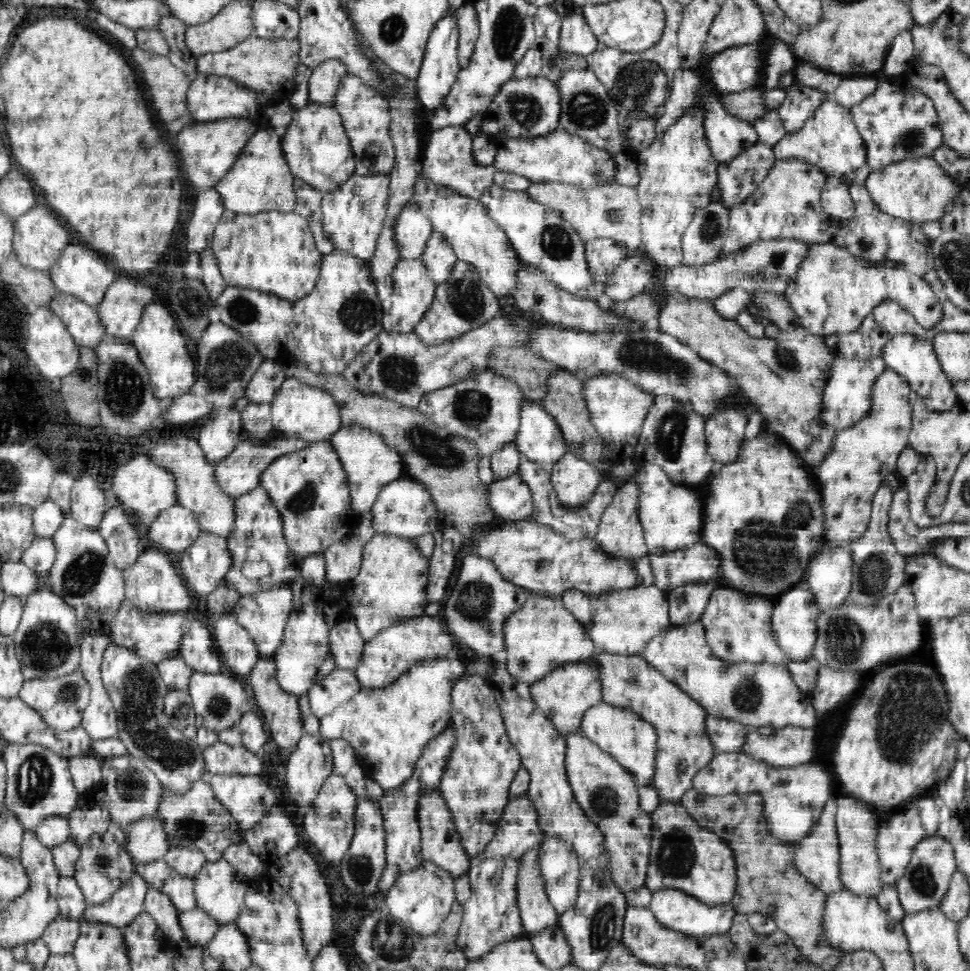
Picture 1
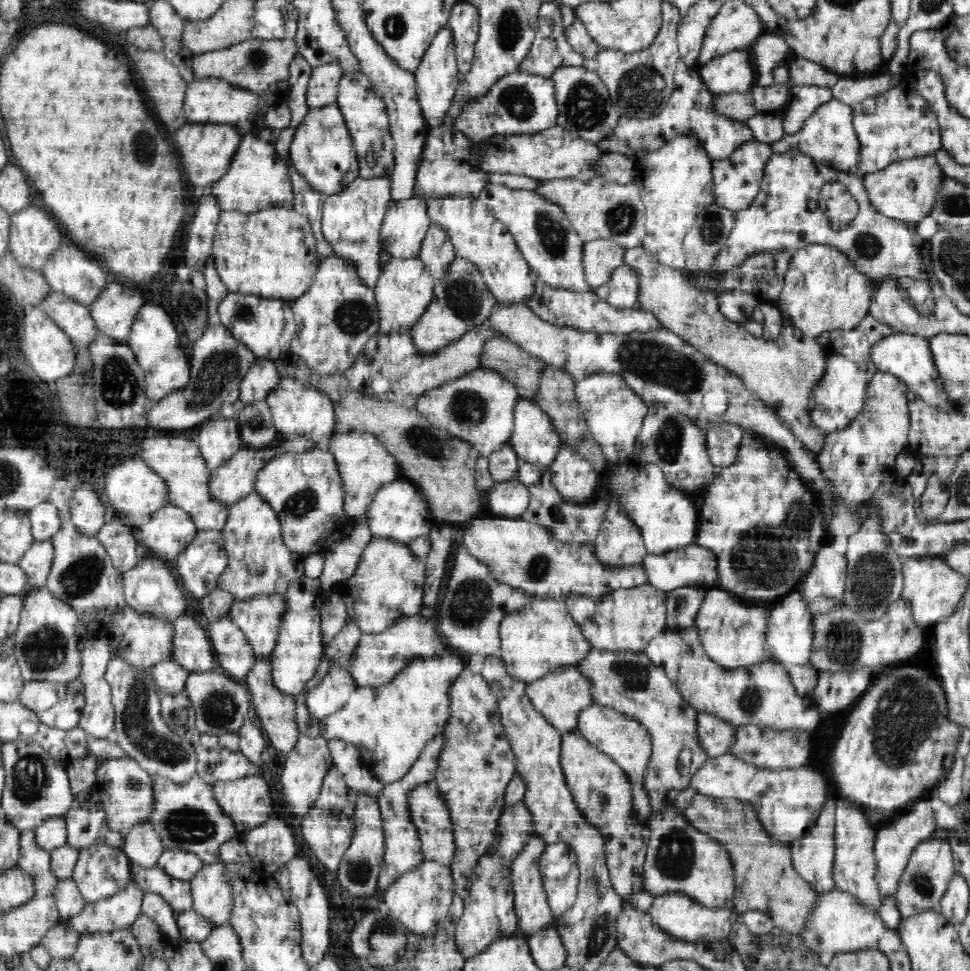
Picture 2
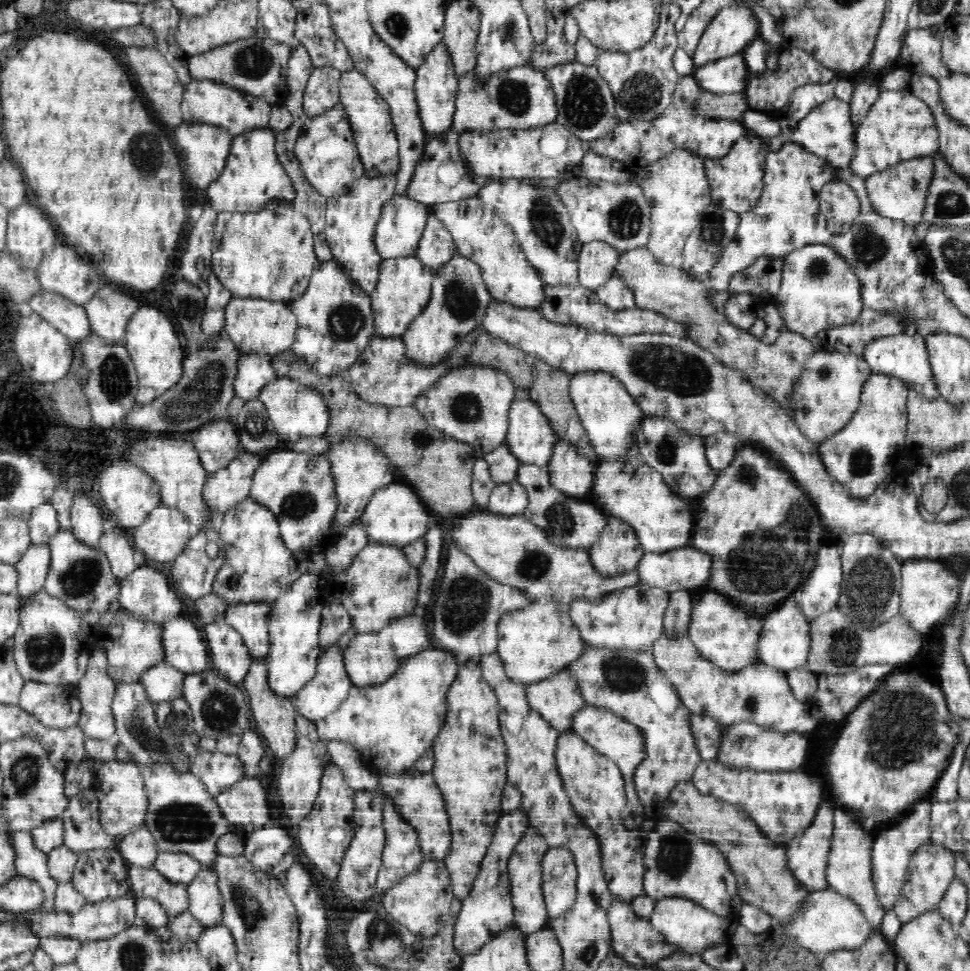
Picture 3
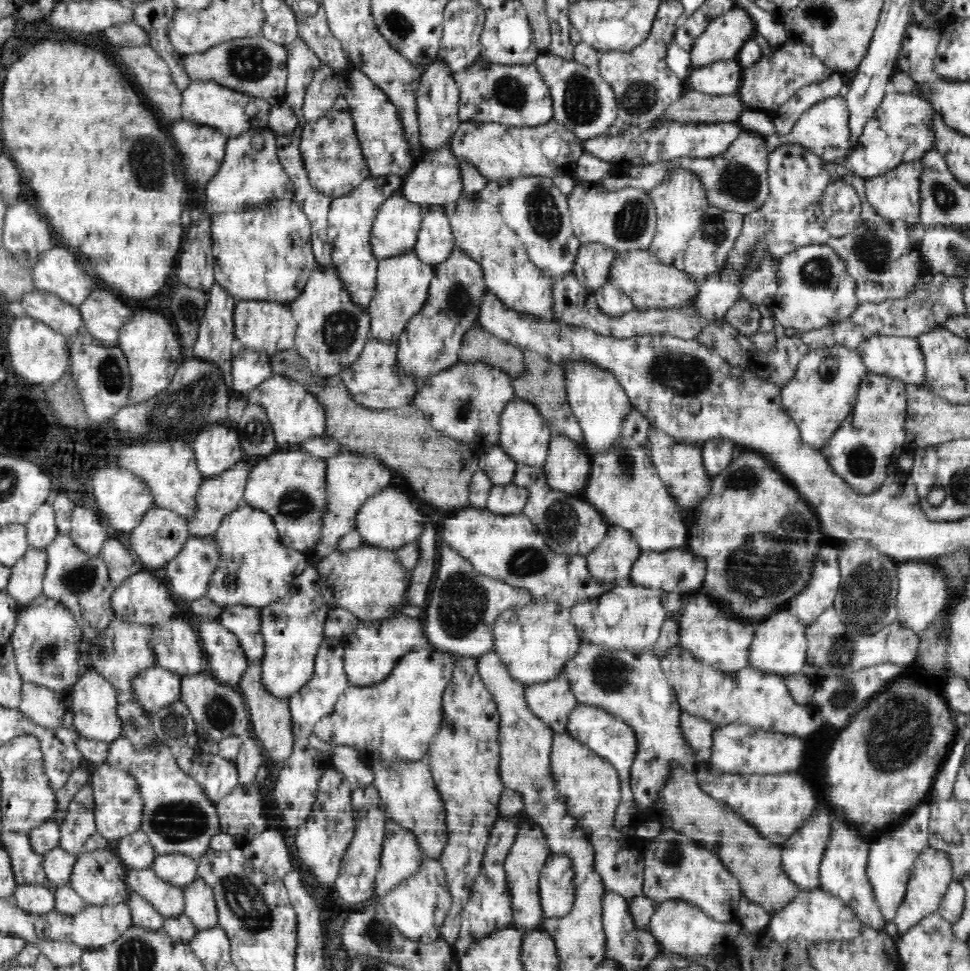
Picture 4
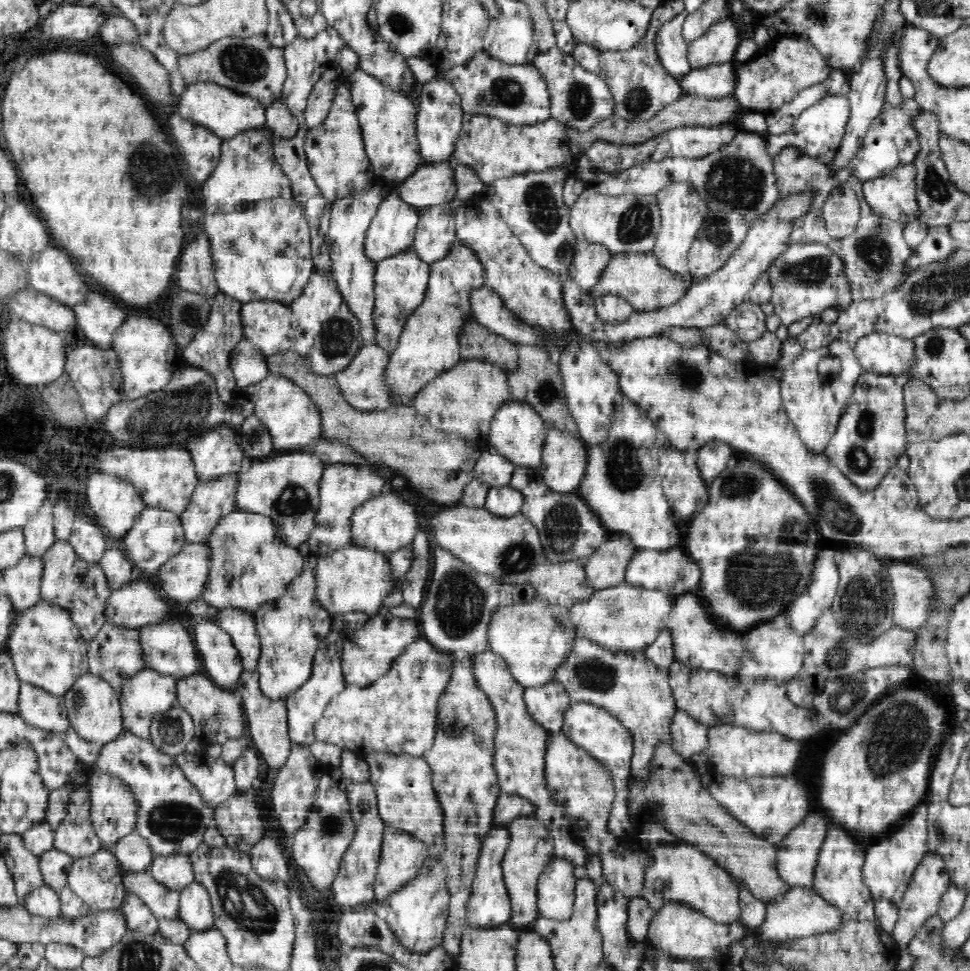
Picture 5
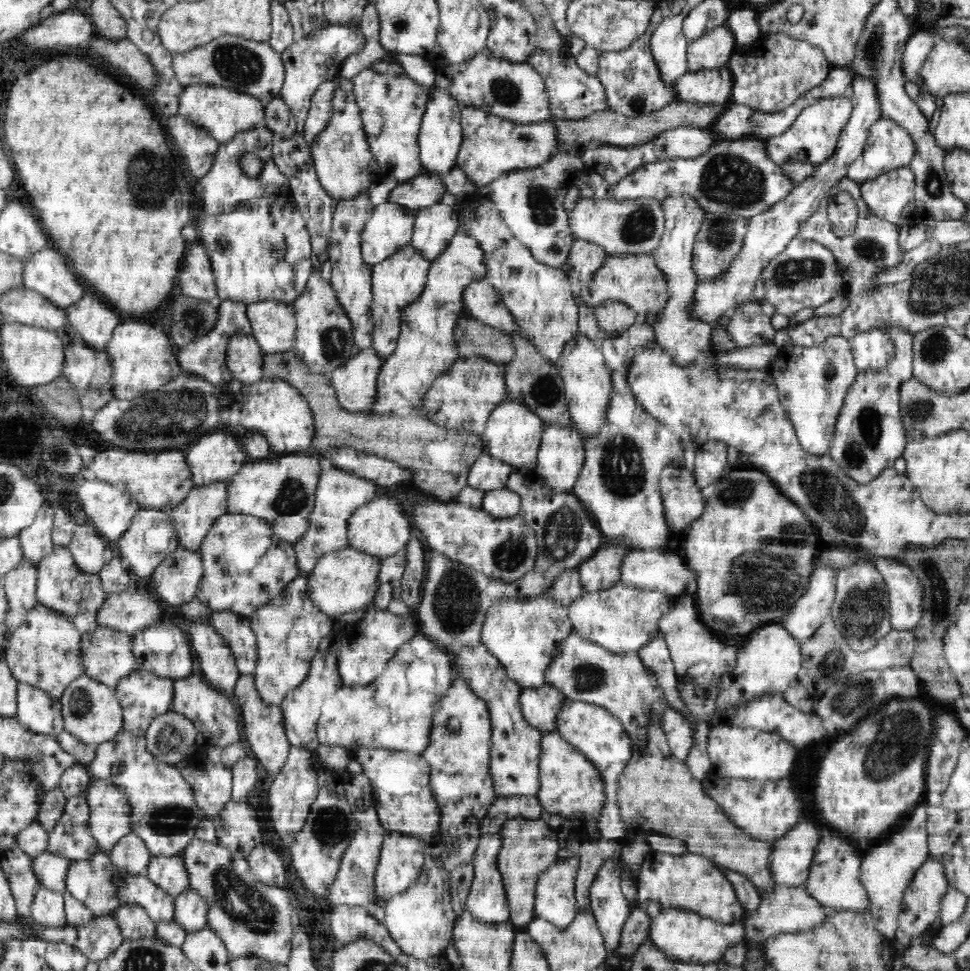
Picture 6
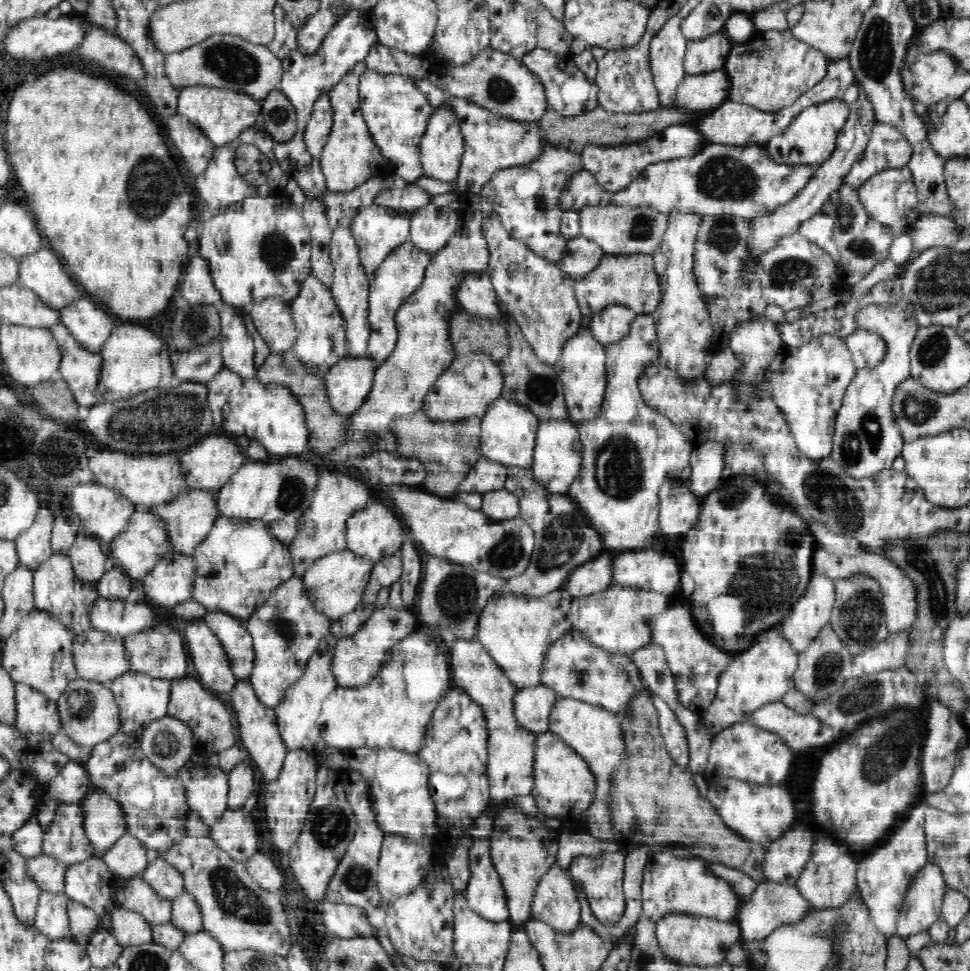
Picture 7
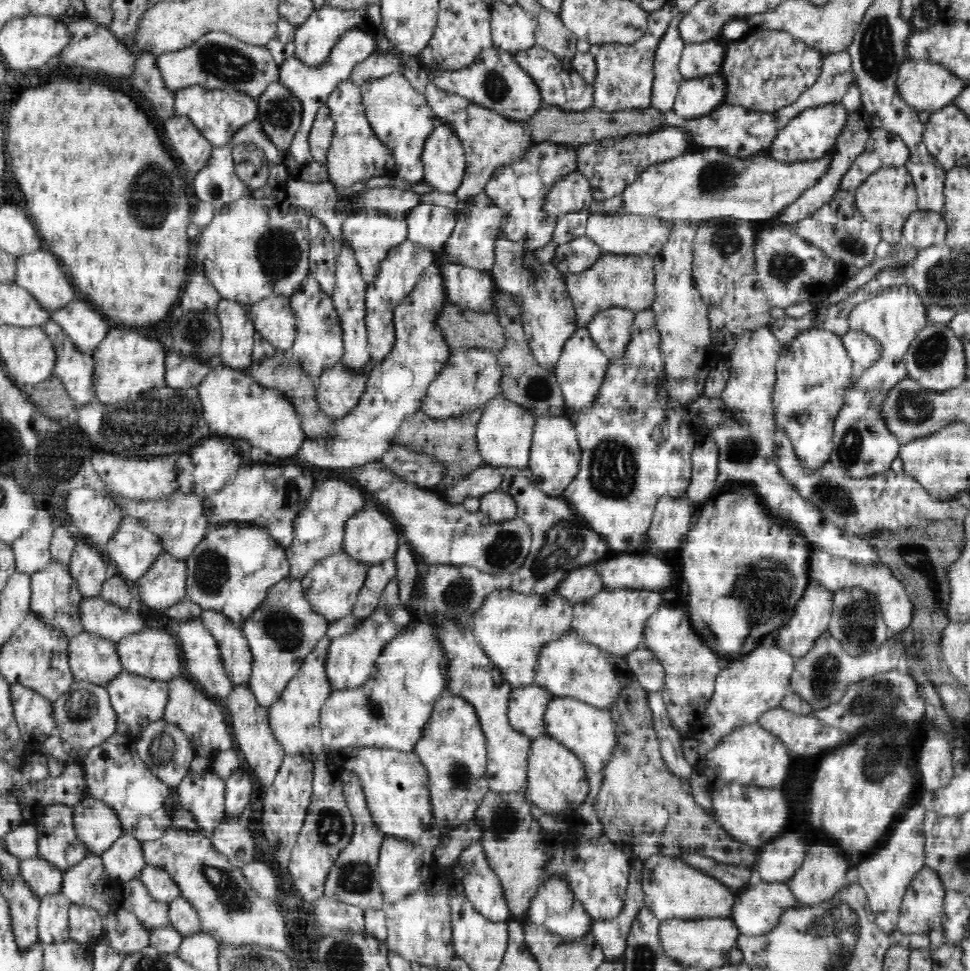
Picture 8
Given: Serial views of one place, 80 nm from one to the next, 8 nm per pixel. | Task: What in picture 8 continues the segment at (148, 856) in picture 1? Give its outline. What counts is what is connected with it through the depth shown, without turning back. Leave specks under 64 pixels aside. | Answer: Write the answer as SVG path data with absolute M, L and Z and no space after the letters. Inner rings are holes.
M124 832L112 843L112 846L101 854L105 874L123 883L135 880L141 876L147 862L141 842Z

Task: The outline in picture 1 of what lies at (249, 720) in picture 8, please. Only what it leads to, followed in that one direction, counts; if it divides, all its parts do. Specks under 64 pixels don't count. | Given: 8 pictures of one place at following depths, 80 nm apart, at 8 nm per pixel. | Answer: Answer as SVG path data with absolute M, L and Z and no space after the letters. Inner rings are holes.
M273 656L264 657L256 663L256 666L252 669L252 672L247 675L247 683L252 686L254 690L254 698L260 706L260 712L264 716L264 722L268 726L270 736L276 740L278 747L293 749L296 748L298 742L301 740L305 730L303 728L302 714L300 713L300 707L298 705L298 695L290 694L286 692L276 677L277 667L276 661Z

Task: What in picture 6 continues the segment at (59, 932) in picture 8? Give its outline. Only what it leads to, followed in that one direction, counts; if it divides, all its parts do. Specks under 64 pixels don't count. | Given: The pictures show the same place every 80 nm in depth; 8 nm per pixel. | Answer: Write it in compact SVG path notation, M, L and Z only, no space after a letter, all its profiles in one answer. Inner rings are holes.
M41 887L32 900L30 914L32 920L41 925L62 928L68 923L65 919L63 893Z

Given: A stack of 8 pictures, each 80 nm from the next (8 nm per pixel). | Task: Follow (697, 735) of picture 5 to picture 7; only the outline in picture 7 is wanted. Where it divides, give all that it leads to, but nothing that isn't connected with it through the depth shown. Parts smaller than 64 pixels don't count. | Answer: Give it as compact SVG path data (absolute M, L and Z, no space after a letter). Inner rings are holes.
M658 695L651 696L657 708L660 733L664 738L667 751L672 760L680 766L688 767L688 733L677 719L672 707L668 706Z

